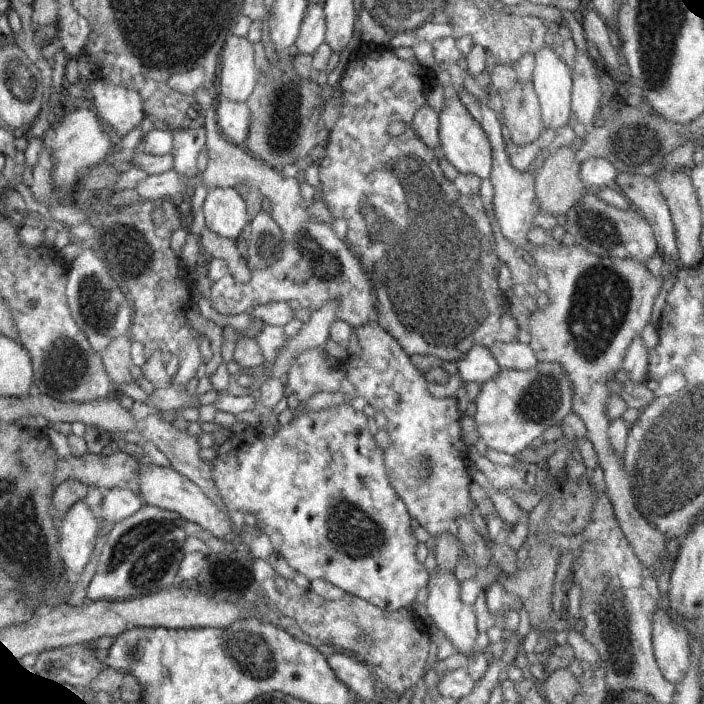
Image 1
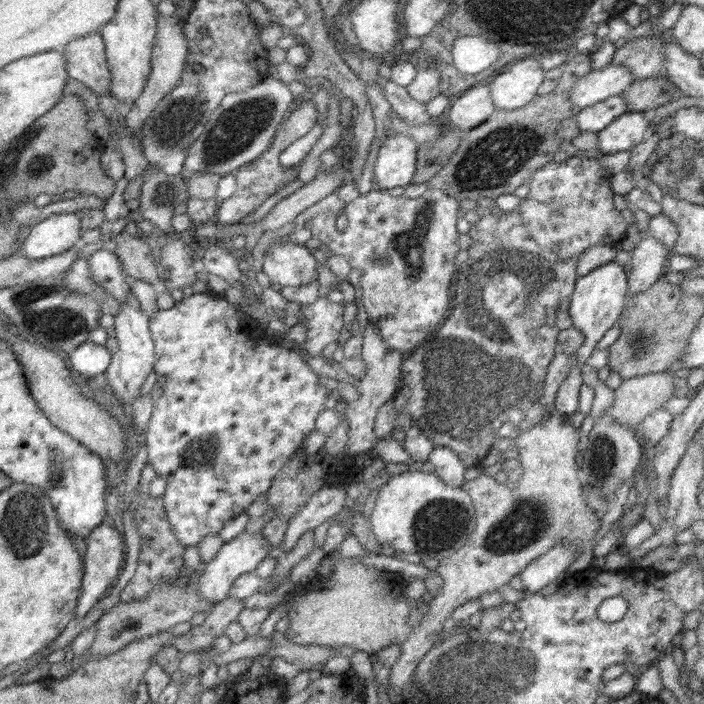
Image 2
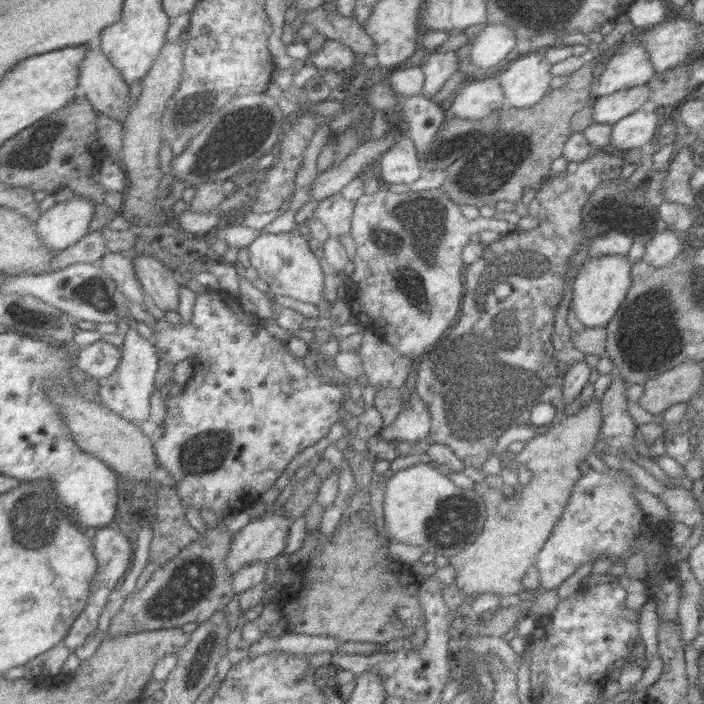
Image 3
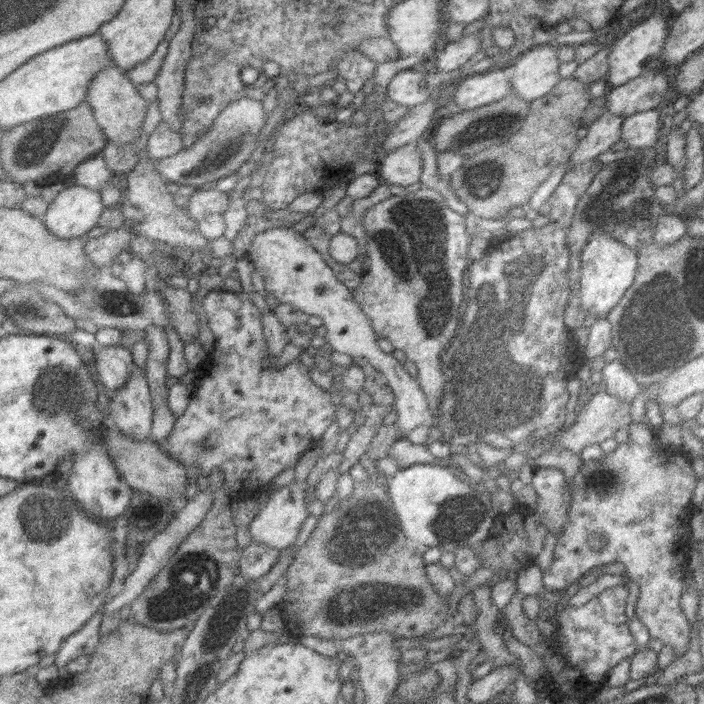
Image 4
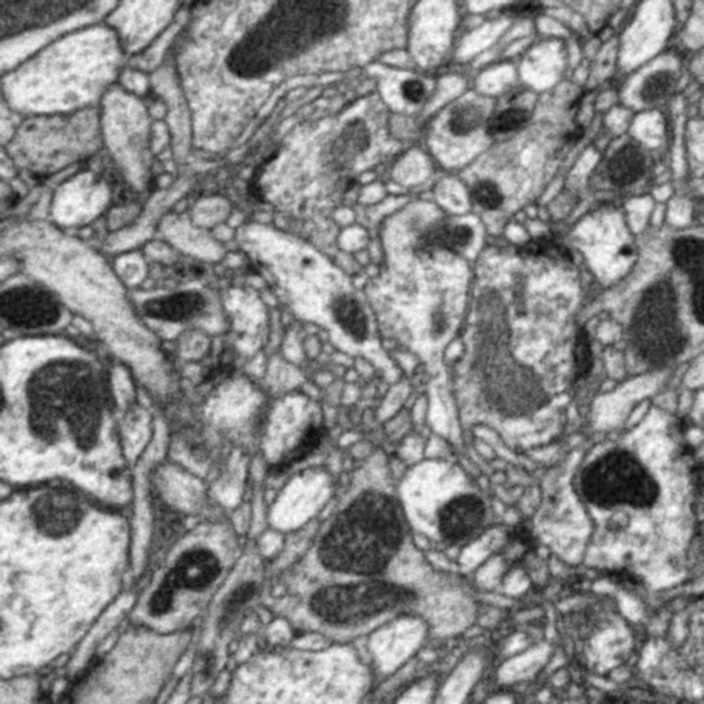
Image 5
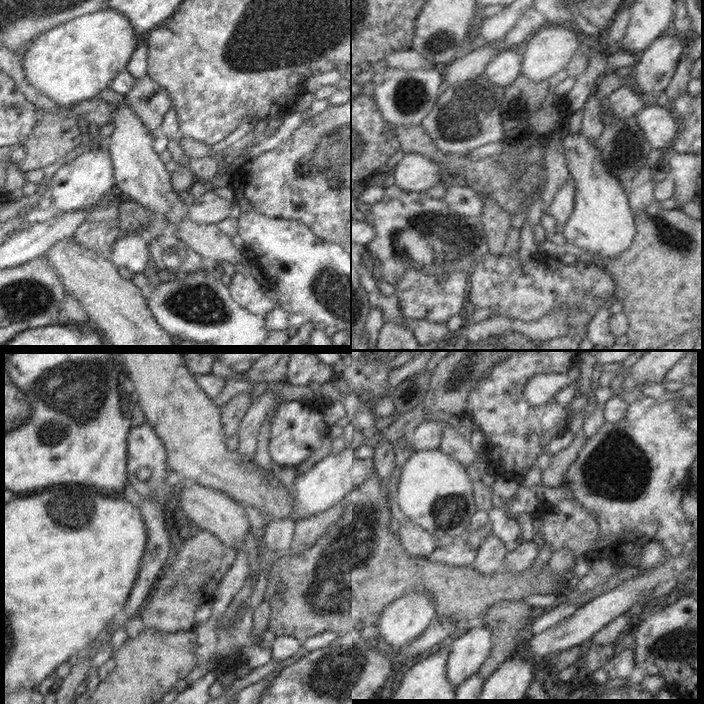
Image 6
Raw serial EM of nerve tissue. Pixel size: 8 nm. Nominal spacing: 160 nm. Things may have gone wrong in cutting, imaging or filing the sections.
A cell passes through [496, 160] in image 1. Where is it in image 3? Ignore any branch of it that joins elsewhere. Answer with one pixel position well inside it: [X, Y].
[660, 250]

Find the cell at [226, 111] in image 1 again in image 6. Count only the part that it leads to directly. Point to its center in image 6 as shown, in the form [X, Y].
[502, 70]

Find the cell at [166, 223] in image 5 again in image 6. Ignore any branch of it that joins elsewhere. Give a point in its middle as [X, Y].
[205, 240]

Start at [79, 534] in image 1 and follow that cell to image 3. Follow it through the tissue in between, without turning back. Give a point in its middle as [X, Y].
[59, 229]

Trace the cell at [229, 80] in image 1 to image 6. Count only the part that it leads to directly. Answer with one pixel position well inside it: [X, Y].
[552, 48]

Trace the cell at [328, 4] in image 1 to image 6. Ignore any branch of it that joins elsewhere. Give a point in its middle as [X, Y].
[661, 129]

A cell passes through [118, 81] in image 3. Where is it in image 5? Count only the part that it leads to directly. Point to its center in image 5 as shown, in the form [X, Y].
[126, 126]

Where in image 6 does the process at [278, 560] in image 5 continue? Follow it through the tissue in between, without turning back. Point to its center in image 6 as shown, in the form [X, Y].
[308, 529]

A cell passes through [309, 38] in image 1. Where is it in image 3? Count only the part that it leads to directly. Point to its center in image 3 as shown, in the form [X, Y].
[611, 108]

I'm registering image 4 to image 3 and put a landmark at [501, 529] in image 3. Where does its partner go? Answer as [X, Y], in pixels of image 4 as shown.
[501, 529]

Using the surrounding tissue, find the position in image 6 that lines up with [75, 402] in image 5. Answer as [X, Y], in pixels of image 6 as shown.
[79, 403]

